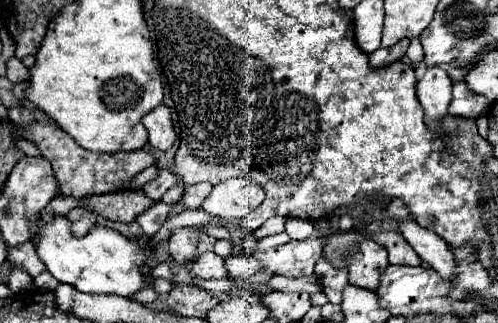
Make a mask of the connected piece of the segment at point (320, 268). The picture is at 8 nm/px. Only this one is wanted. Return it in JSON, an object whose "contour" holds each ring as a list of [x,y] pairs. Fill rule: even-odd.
{"contour":[[[319,259],[315,265],[315,275],[321,281],[321,289],[327,295],[331,303],[341,301],[341,291],[347,285],[347,271],[345,269],[333,269],[325,259]]]}

